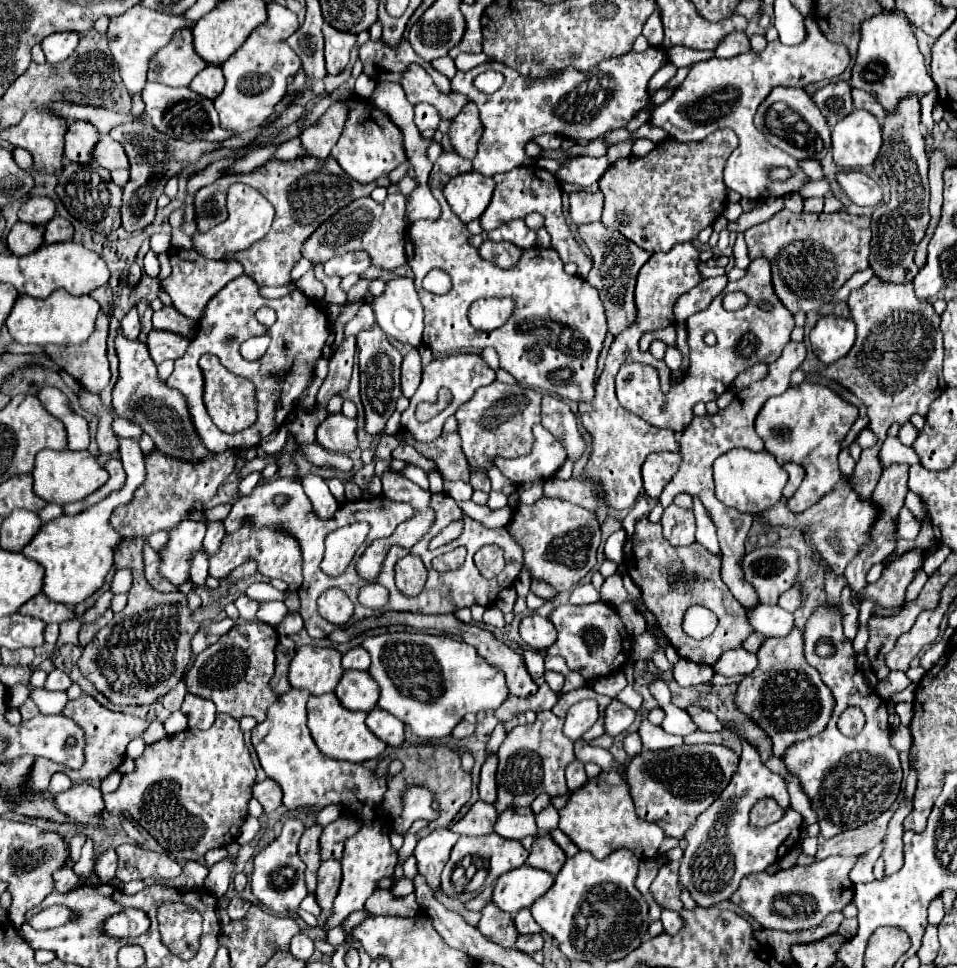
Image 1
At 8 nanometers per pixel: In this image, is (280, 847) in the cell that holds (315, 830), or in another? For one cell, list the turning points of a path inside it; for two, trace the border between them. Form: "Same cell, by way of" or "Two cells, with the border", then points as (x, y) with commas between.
Two cells, with the border (306, 828), (298, 843), (298, 855), (306, 866), (304, 877), (308, 893)

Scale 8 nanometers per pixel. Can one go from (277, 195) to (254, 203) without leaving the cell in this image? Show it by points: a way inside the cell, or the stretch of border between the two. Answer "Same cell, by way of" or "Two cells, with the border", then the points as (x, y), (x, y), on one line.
Two cells, with the border (255, 243), (259, 242), (261, 238), (264, 238), (271, 229), (274, 220), (273, 205), (256, 188), (247, 186), (243, 183), (231, 183)

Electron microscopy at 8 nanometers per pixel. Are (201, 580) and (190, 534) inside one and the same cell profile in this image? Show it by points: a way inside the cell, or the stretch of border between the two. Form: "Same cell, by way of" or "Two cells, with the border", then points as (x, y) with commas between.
Two cells, with the border (190, 578), (190, 567), (193, 561), (194, 553), (197, 553), (202, 546)

